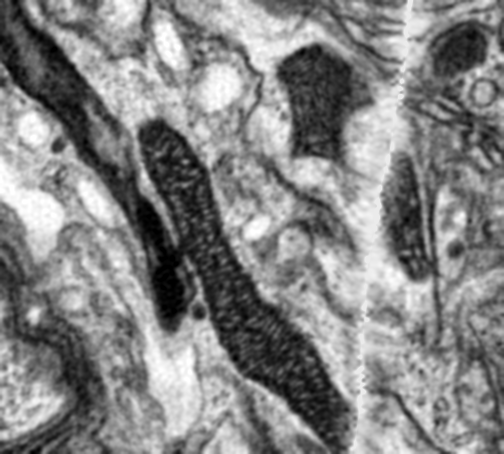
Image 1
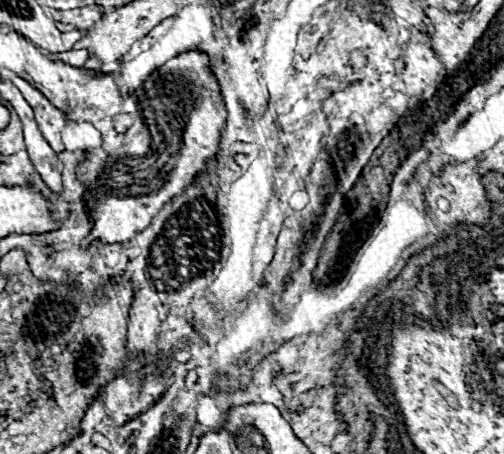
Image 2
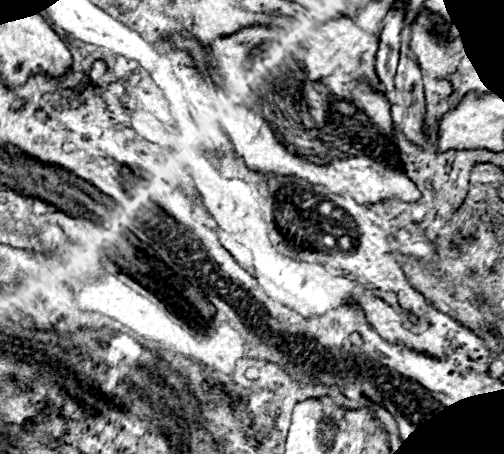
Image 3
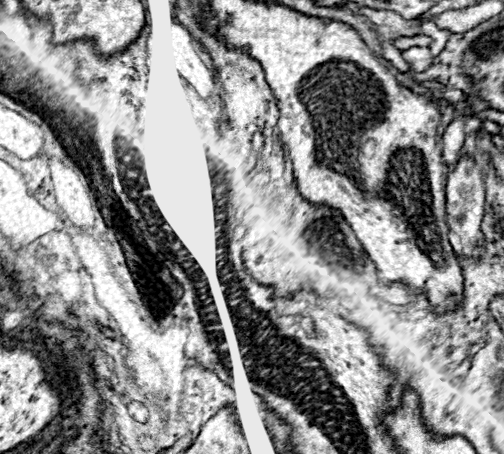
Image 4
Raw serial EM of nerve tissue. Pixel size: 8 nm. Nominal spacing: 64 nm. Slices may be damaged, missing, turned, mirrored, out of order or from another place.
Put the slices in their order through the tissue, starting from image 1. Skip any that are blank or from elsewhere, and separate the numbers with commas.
1, 4, 3, 2

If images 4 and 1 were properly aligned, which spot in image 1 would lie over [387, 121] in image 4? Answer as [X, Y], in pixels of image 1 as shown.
[375, 106]

